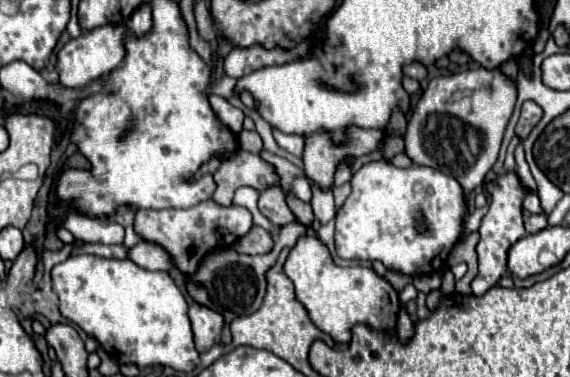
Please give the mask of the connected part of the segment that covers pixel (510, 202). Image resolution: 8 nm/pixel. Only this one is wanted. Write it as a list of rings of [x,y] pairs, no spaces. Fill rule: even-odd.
[[[515,173],[511,175],[501,175],[497,177],[491,185],[485,185],[491,191],[491,205],[487,215],[481,221],[479,227],[479,245],[477,245],[477,261],[479,261],[479,273],[471,283],[473,295],[481,297],[487,289],[495,287],[497,281],[507,273],[507,251],[509,247],[525,237],[525,229],[523,229],[523,215],[521,215],[521,199],[523,199],[523,189],[519,187],[519,179]]]

